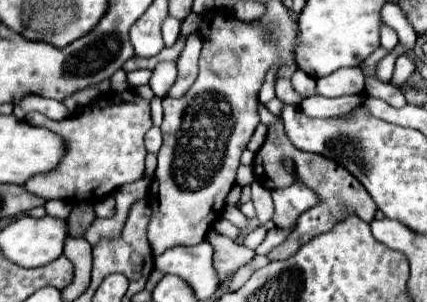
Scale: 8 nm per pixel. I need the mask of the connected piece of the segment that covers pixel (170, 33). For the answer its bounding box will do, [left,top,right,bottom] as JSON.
[163,17,181,47]

